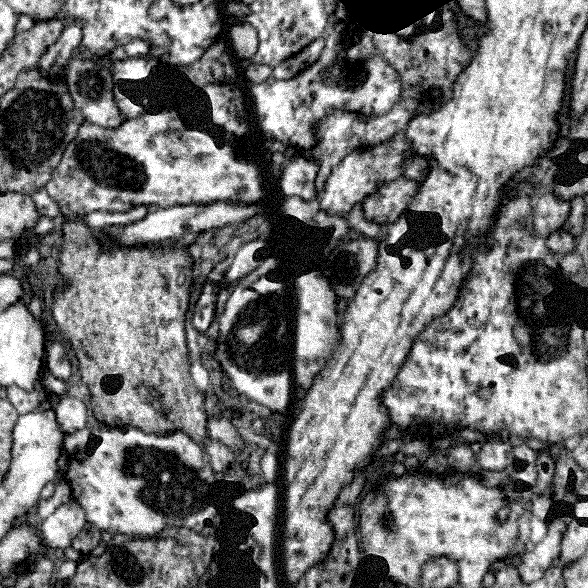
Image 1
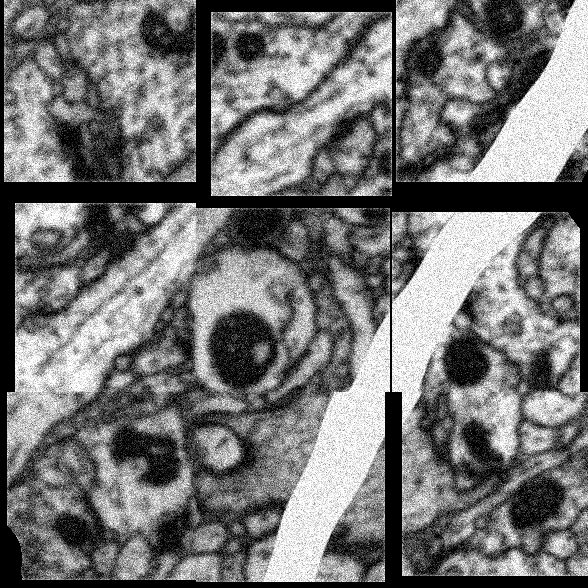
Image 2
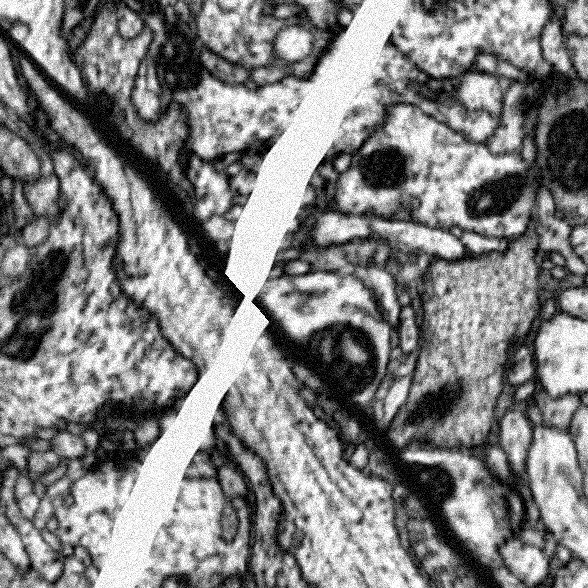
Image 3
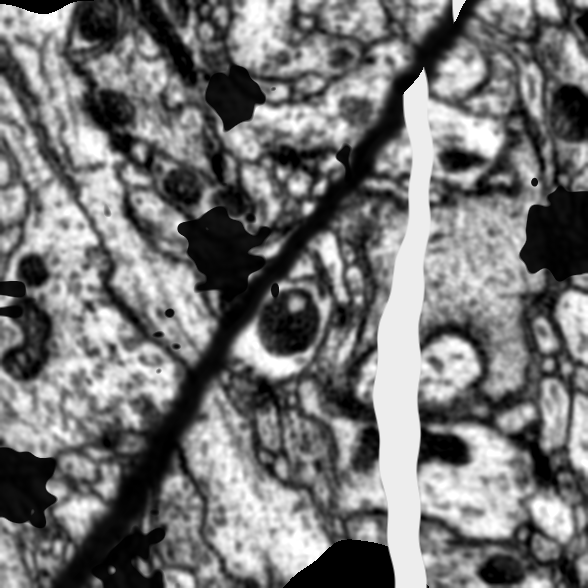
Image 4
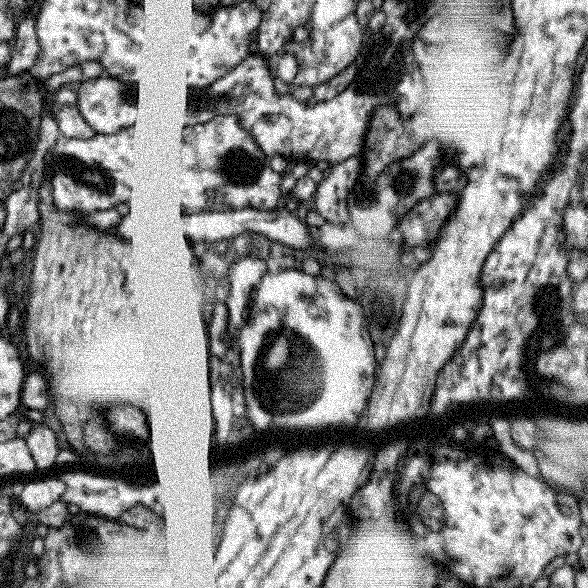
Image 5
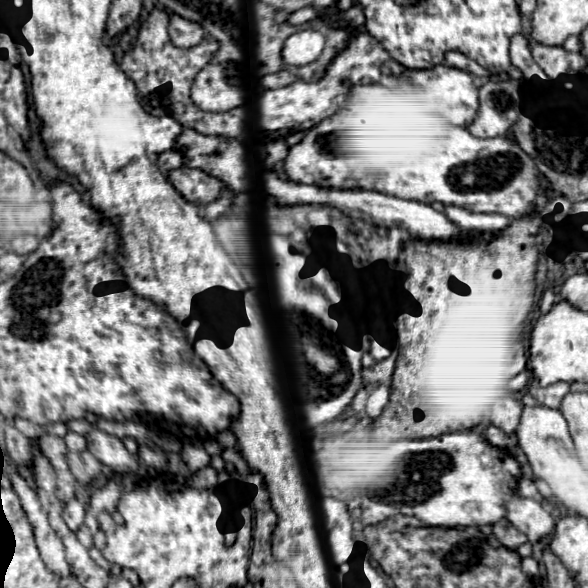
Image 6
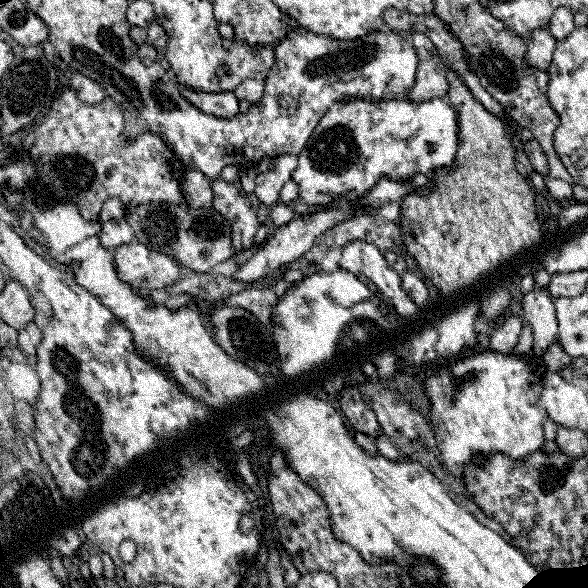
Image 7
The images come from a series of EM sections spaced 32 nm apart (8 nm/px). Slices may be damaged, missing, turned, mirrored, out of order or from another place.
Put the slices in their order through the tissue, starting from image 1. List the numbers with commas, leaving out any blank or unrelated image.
1, 6, 3, 5, 2, 4, 7

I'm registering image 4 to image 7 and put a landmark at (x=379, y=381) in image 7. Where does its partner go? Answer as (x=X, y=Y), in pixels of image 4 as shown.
(x=297, y=414)

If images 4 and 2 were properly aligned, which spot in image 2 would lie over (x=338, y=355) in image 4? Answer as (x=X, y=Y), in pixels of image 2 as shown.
(x=221, y=399)

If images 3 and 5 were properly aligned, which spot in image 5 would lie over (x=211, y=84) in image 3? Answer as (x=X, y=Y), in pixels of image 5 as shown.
(x=344, y=96)

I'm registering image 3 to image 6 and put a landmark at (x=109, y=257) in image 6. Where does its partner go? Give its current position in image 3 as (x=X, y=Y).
(x=107, y=251)

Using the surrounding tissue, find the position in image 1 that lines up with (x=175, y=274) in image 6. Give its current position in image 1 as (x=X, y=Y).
(x=415, y=292)

